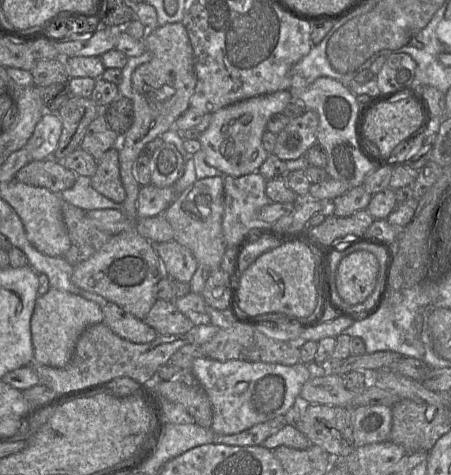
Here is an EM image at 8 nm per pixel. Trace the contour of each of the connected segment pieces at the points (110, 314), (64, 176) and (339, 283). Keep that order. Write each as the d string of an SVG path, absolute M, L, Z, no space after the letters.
M113 302L102 307L103 323L114 333L133 343L147 343L157 337L157 332L143 319L135 317Z
M50 157L44 160L32 160L15 174L15 179L25 184L45 187L53 193L71 188L77 175L64 167L61 161Z
M355 251L345 256L336 272L336 288L348 304L360 304L375 288L379 265L368 251Z

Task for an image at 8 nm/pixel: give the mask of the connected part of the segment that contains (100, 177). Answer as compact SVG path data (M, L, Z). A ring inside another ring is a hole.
M118 147L107 150L97 161L96 172L90 178L91 186L103 196L122 203L126 192L120 178Z

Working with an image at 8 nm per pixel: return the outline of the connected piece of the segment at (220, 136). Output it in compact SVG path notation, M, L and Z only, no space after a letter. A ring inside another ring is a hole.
M289 90L276 91L225 106L206 117L198 140L206 163L233 177L257 172L269 155L262 144L267 122L274 114L282 113L292 99Z

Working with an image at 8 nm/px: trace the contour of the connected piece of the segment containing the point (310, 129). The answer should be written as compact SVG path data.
M313 110L290 118L288 124L276 134L273 154L283 161L306 155L308 149L317 143L318 124L318 116Z

